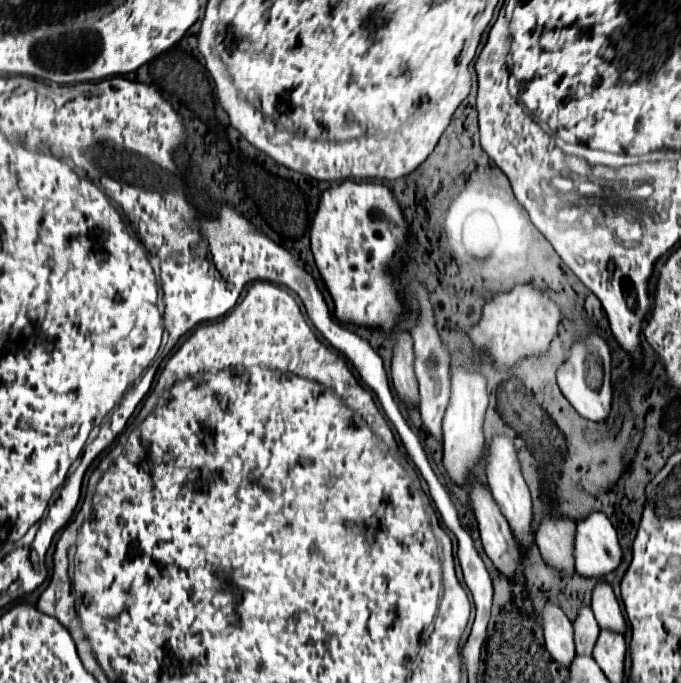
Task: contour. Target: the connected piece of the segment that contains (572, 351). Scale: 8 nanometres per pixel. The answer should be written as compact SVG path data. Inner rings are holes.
M597 334L585 336L585 340L577 340L569 348L561 368L557 368L557 384L563 396L583 418L593 422L605 420L611 410L611 352L607 342Z

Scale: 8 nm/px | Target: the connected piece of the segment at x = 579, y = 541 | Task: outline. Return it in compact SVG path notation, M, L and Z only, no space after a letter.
M595 510L595 512L587 514L583 520L577 520L575 542L573 542L573 558L575 558L575 570L579 574L601 578L619 566L621 556L623 556L623 552L621 552L621 546L617 540L617 532L603 512Z

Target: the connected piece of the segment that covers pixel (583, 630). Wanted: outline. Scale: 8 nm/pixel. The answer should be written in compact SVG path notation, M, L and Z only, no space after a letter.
M581 606L575 620L573 620L573 638L577 652L591 654L595 640L599 636L599 624L589 606Z

